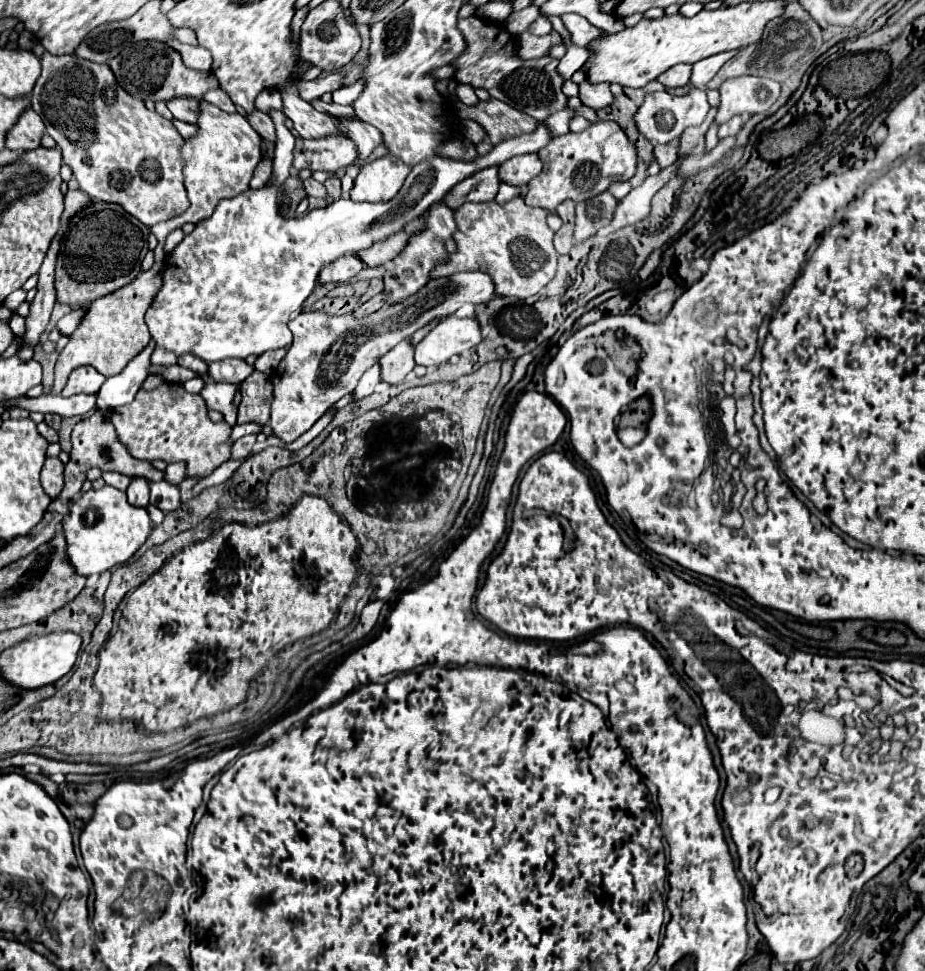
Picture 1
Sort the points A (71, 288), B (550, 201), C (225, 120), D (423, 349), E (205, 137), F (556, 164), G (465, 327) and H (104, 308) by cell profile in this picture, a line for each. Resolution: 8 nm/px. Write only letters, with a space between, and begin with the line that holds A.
A
B F
C E
D G
H

